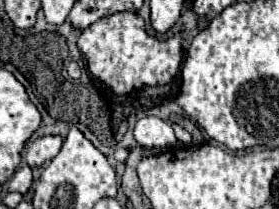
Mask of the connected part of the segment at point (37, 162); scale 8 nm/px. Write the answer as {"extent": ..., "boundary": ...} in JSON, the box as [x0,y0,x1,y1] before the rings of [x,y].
{"extent":[25,135,63,169],"boundary":[[[47,135],[47,137],[35,139],[35,141],[31,143],[31,147],[27,149],[27,155],[25,155],[27,165],[29,165],[31,169],[45,165],[47,161],[51,161],[51,159],[59,153],[61,143],[63,143],[63,139],[57,137],[57,135],[55,135],[55,137],[53,137],[53,135]]]}

